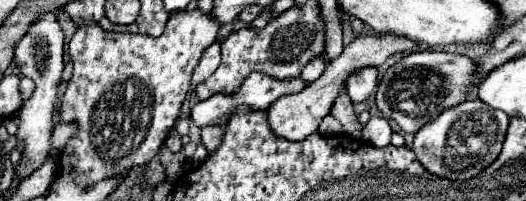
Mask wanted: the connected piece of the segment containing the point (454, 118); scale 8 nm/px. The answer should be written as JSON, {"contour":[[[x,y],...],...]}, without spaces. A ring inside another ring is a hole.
{"contour":[[[479,99],[465,101],[449,111],[443,111],[433,123],[427,123],[427,127],[421,127],[421,131],[415,133],[413,153],[417,155],[419,163],[433,175],[451,181],[467,181],[497,159],[507,125],[509,117],[503,111],[491,109]]]}

